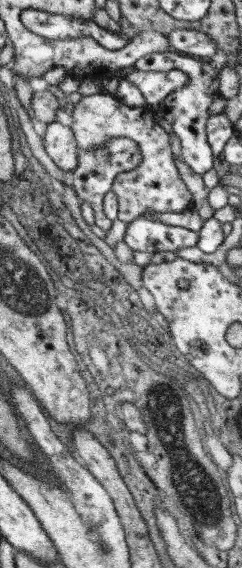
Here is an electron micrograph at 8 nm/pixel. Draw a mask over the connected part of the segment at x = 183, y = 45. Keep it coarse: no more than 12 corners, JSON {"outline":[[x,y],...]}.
{"outline":[[177,29],[169,46],[197,59],[214,56],[217,44],[201,32]]}

